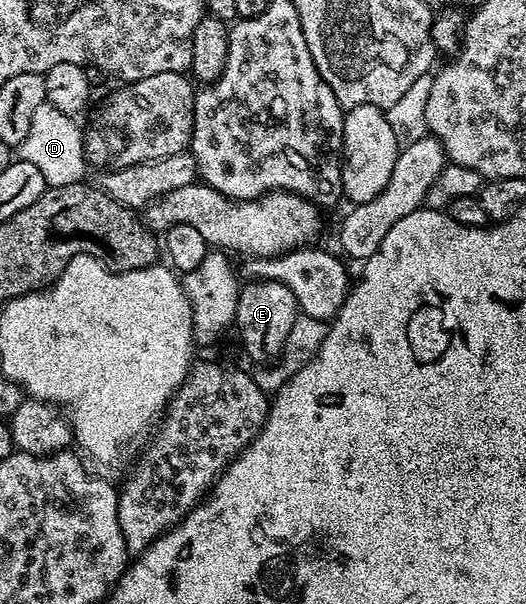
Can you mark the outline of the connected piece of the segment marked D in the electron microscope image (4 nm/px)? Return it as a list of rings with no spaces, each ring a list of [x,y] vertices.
[[[47,101],[42,102],[32,114],[28,136],[17,147],[16,152],[21,161],[39,169],[47,187],[67,187],[68,184],[79,182],[85,177],[83,174],[88,163],[85,157],[84,130],[77,122],[73,115],[60,112]]]

